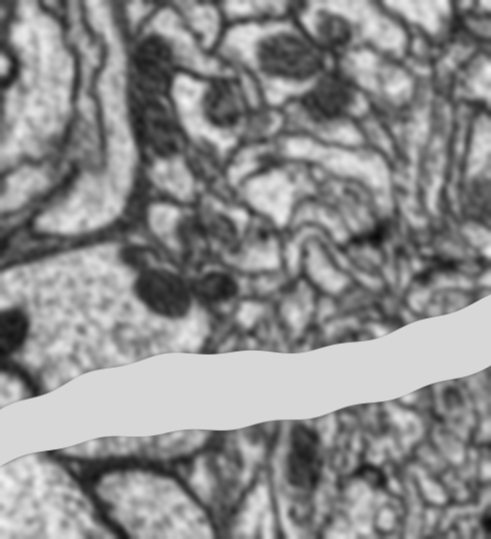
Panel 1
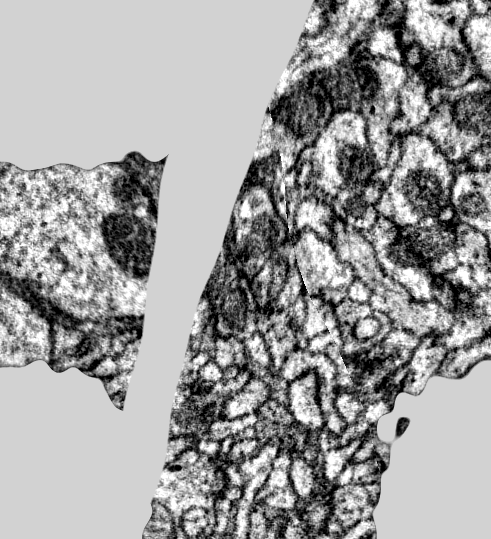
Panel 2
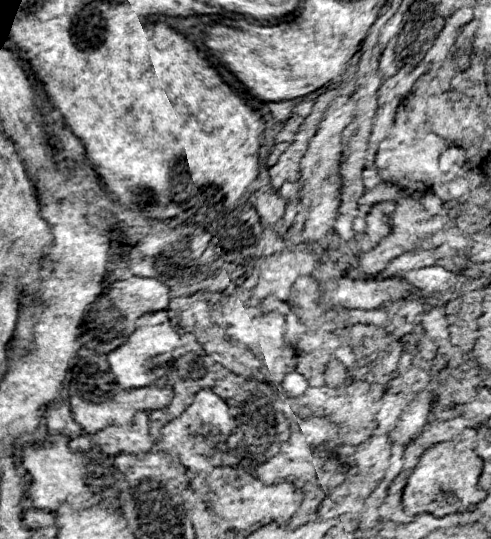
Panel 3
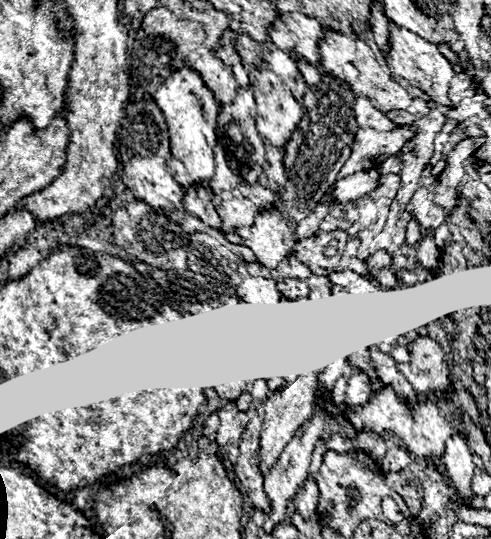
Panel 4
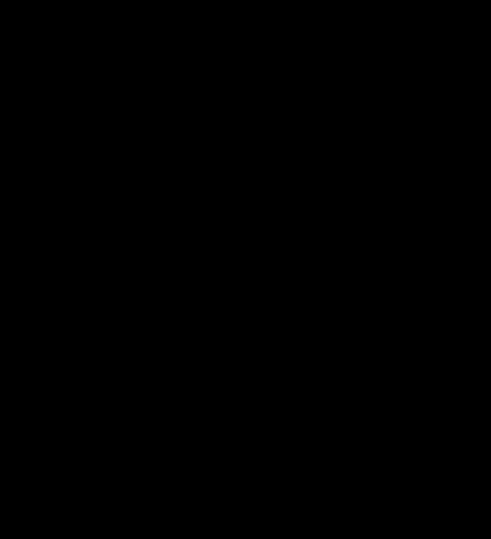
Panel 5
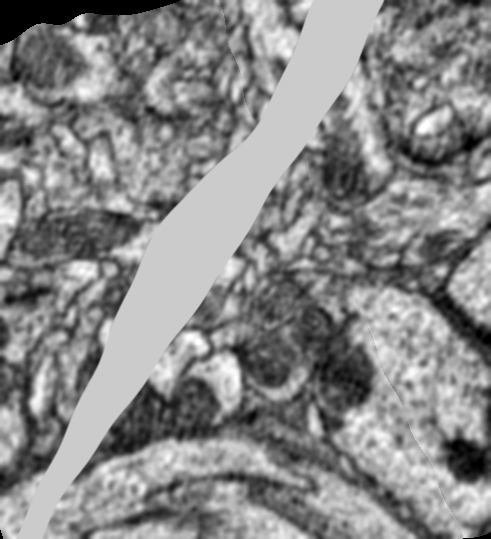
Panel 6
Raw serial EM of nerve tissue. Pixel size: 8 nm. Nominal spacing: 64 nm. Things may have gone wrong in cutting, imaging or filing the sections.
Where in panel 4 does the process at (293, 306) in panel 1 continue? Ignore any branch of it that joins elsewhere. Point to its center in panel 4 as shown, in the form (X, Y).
(282, 416)

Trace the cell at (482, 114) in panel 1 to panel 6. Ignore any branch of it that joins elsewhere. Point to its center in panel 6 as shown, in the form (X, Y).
(81, 67)

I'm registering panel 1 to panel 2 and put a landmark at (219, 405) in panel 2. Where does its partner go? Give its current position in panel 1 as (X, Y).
(302, 431)

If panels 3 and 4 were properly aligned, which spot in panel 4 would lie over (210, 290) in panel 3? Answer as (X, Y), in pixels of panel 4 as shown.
(216, 235)

